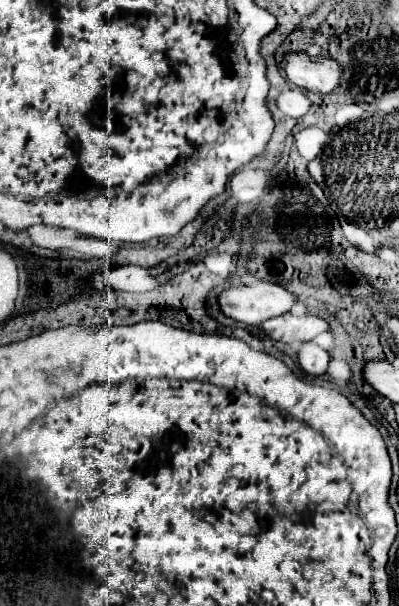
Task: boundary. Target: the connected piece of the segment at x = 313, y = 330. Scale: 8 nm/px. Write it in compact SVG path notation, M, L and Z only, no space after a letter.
M282 314L272 320L266 320L260 324L260 328L276 342L284 344L300 344L306 340L312 340L320 332L328 330L328 324L320 320L318 316L294 316L294 314Z

